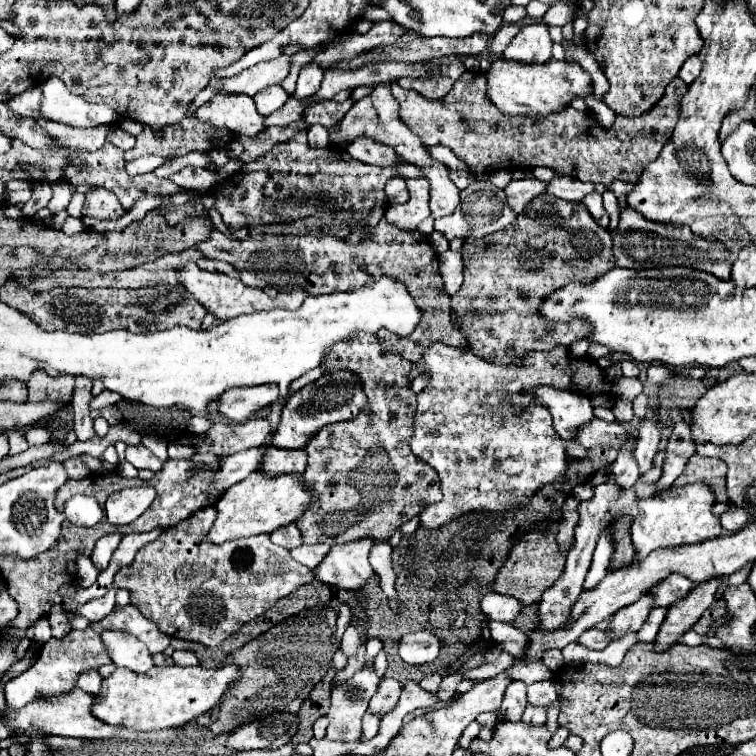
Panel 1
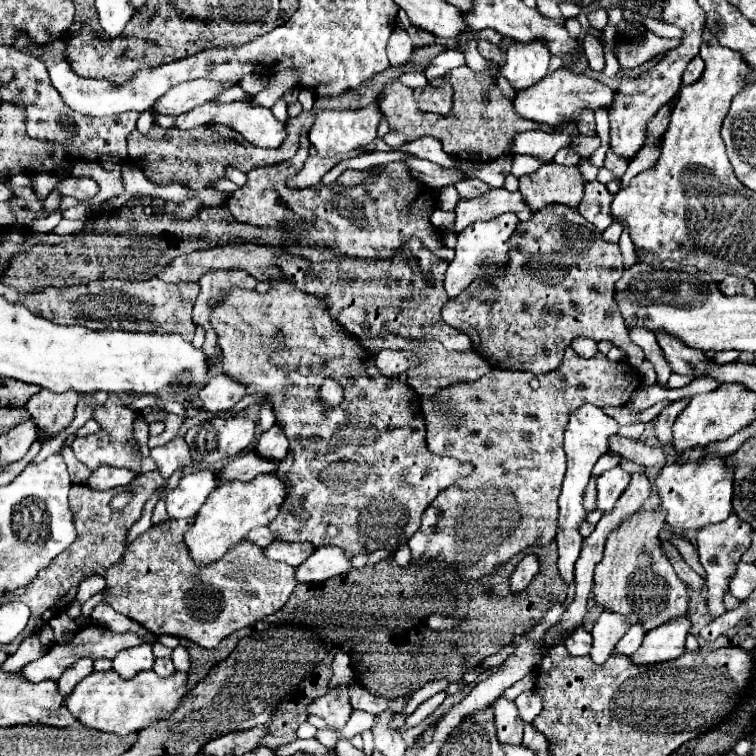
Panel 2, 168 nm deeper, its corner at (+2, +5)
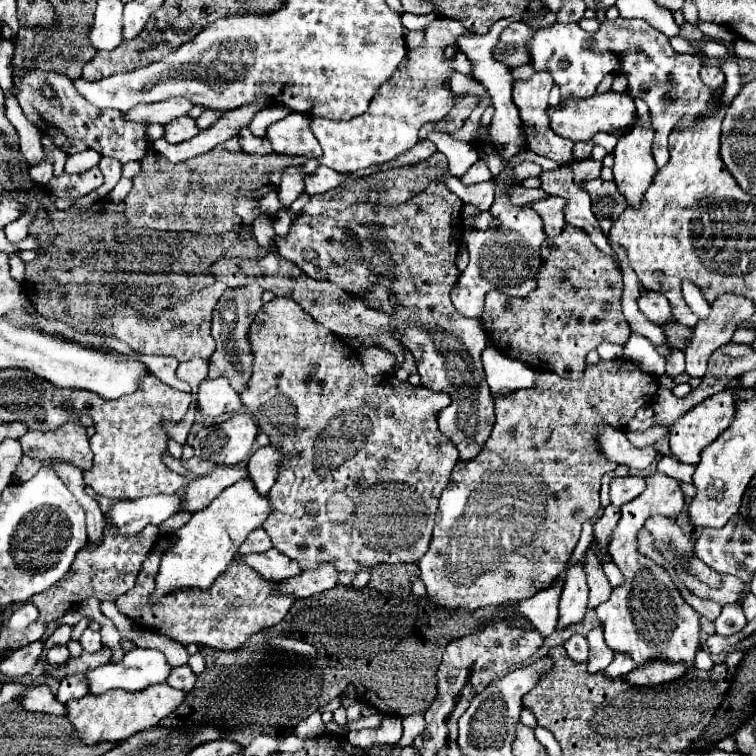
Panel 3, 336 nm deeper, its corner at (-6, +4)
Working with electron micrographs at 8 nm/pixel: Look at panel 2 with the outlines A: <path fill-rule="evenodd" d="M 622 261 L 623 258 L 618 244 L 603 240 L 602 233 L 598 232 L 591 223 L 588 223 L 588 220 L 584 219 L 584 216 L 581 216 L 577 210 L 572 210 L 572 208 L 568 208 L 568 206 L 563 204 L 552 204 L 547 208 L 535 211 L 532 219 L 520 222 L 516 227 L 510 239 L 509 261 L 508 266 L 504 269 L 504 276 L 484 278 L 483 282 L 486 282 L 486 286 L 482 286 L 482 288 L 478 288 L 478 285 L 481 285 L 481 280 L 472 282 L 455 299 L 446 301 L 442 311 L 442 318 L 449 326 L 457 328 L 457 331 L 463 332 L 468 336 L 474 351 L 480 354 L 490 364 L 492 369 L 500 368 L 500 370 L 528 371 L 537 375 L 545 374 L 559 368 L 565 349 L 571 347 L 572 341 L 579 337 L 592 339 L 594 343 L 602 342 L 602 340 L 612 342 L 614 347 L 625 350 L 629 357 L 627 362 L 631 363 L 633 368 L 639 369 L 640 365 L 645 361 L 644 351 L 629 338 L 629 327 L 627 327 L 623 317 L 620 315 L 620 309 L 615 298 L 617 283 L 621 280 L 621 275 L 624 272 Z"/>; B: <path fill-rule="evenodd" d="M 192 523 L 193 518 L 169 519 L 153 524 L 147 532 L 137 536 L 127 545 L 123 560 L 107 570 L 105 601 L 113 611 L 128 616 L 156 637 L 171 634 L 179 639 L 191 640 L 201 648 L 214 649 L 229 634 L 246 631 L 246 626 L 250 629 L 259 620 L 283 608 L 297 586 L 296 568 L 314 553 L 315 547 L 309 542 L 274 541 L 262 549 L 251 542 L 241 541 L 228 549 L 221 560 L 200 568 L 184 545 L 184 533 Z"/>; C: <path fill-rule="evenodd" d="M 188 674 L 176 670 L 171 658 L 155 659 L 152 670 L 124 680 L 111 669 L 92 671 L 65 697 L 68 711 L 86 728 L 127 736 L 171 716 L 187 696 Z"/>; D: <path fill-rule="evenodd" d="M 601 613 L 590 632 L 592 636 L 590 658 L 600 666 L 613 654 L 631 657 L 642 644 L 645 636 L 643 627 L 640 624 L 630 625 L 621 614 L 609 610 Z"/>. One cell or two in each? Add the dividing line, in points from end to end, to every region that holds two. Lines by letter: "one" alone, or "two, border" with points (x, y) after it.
A: one
B: two, border (263, 549), (263, 553), (269, 559), (288, 563), (295, 568)
C: two, border (153, 668), (162, 677), (177, 671)
D: two, border (631, 625), (613, 647), (613, 653)

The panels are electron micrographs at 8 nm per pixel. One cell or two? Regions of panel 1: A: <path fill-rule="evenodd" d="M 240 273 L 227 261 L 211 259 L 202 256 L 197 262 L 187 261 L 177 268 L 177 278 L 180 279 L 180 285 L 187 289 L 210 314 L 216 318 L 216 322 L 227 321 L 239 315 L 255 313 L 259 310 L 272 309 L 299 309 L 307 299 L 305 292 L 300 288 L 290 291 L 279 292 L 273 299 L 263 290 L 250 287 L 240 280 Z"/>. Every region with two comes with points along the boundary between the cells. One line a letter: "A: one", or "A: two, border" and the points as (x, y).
A: two, border (197, 262), (196, 264), (204, 270), (224, 272), (238, 278)

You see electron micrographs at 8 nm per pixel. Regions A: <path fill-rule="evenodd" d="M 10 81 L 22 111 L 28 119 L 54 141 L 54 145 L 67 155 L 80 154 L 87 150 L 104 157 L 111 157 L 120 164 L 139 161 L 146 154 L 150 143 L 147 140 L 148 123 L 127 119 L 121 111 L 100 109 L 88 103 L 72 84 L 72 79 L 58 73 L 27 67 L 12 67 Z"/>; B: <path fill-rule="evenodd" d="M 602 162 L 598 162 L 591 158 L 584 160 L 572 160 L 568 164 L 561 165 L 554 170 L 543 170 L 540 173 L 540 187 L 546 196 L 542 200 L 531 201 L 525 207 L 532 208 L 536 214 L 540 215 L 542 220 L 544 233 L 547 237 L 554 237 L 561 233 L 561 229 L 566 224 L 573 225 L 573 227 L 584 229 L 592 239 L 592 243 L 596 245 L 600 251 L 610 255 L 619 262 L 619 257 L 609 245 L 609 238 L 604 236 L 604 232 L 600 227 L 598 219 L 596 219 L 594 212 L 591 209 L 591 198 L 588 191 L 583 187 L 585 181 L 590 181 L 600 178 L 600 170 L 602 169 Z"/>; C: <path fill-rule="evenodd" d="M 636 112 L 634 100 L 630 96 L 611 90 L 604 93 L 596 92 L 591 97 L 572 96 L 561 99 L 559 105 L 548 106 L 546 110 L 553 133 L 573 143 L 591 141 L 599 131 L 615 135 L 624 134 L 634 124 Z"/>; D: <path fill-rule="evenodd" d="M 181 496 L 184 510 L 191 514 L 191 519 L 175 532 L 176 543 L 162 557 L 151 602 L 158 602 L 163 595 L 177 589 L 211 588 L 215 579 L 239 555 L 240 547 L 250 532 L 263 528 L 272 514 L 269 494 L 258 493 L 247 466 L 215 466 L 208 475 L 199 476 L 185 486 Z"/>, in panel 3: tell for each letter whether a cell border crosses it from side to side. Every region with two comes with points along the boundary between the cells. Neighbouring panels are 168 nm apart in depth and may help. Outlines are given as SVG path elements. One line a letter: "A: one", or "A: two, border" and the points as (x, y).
A: one
B: two, border (547, 196), (555, 195), (563, 198), (562, 212), (563, 218), (567, 223)
C: one
D: two, border (249, 478), (236, 481), (221, 491), (204, 508), (190, 513)

